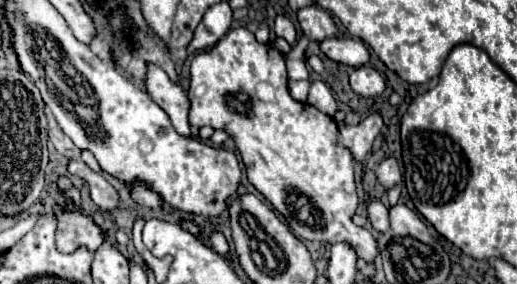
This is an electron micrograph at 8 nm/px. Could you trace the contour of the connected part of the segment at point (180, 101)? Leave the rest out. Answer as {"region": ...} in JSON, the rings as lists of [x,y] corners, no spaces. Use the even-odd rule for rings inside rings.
{"region":[[[146,64],[146,90],[152,96],[152,100],[170,116],[176,132],[180,136],[190,136],[190,124],[188,124],[188,108],[190,102],[186,100],[186,92],[170,82],[164,70],[160,70],[154,64]]]}

